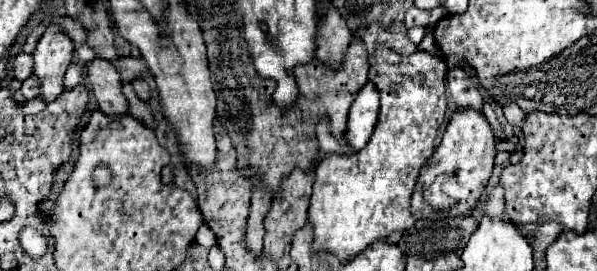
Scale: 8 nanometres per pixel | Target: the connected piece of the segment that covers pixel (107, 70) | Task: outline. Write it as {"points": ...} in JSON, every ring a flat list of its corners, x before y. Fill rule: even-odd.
{"points":[[92,59,86,63,86,77,98,107,106,115,122,115,128,111,128,101,122,95,122,81,116,67,106,59]]}

